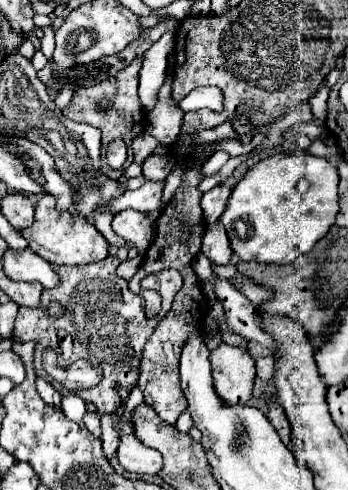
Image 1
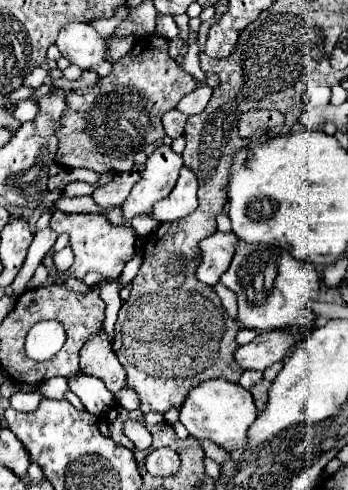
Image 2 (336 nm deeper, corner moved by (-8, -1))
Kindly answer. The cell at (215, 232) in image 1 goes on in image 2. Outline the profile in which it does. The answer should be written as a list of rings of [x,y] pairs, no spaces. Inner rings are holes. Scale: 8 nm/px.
[[[214,232],[208,238],[204,238],[200,242],[200,264],[196,268],[196,278],[200,278],[200,282],[208,284],[208,286],[216,286],[218,278],[224,270],[228,270],[234,248],[238,244],[238,238],[230,232]]]

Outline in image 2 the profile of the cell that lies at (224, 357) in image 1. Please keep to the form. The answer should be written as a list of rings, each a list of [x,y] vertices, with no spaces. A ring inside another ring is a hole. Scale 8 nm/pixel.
[[[258,334],[250,344],[240,346],[234,352],[234,360],[242,370],[260,370],[264,372],[274,362],[284,360],[294,346],[292,334]]]

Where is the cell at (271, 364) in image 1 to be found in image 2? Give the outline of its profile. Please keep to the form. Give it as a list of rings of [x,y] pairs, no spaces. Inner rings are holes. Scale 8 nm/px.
[[[246,370],[244,374],[242,374],[242,378],[240,378],[240,386],[244,386],[246,390],[252,390],[252,386],[254,384],[258,384],[262,380],[262,372],[252,372],[252,370]]]

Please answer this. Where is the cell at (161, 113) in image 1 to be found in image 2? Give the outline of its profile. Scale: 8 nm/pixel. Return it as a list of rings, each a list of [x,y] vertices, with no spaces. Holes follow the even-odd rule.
[[[158,146],[148,156],[142,178],[132,188],[128,200],[122,204],[126,222],[140,214],[152,214],[152,206],[172,192],[182,166],[180,154],[176,154],[170,146]]]

